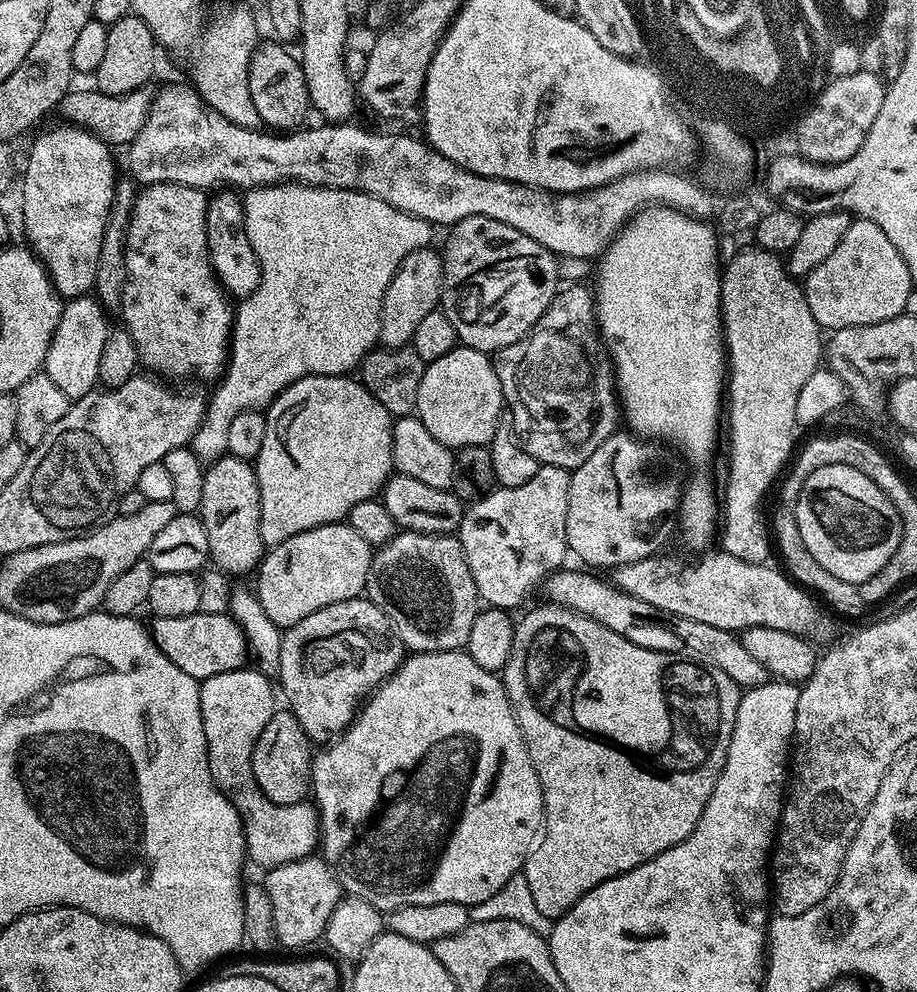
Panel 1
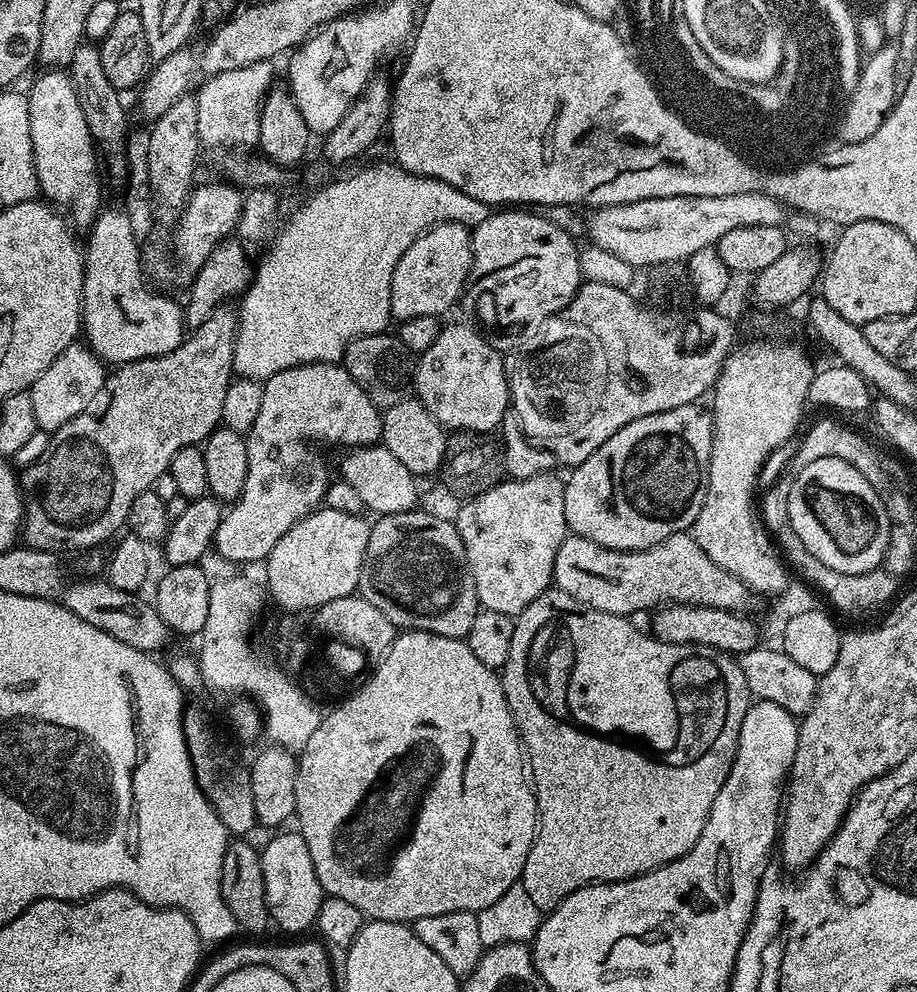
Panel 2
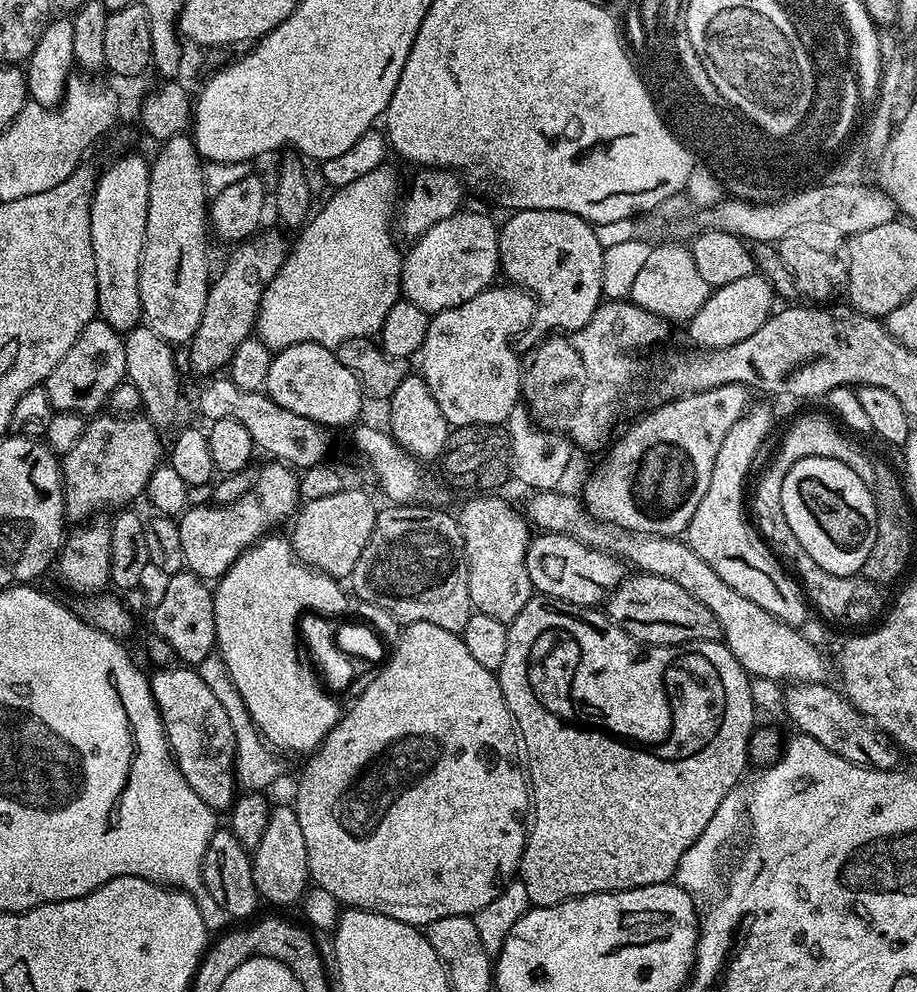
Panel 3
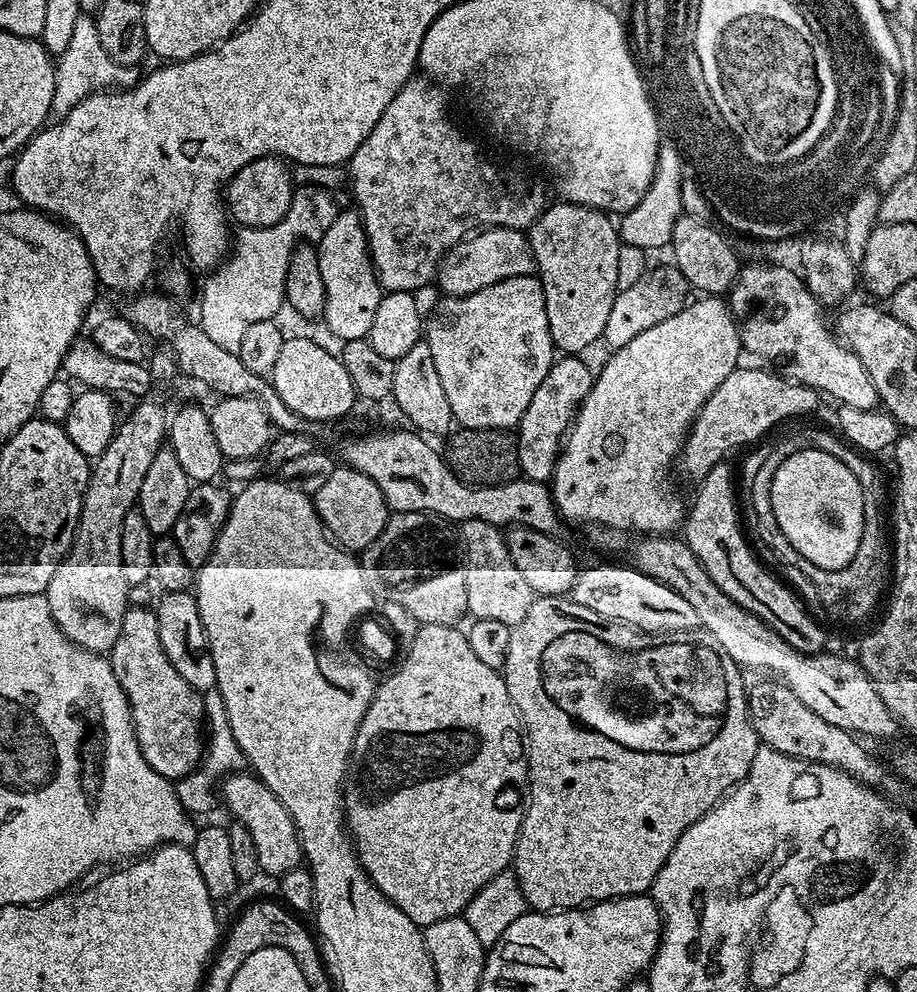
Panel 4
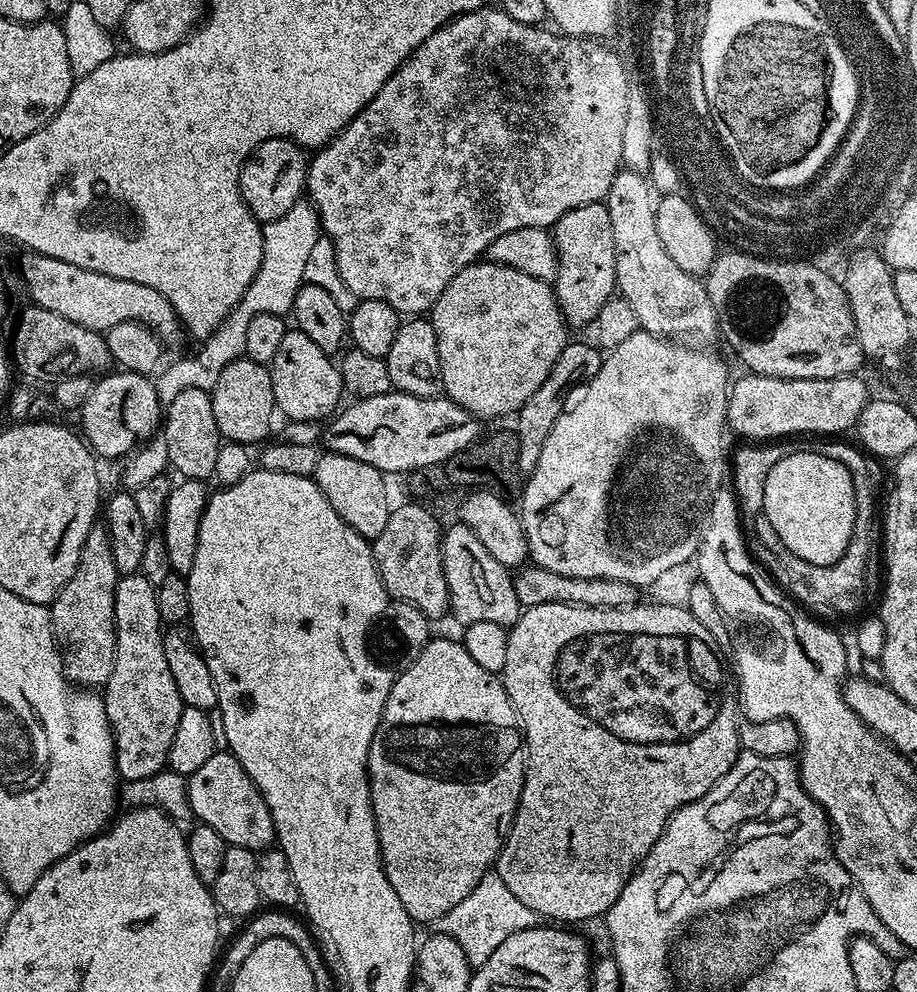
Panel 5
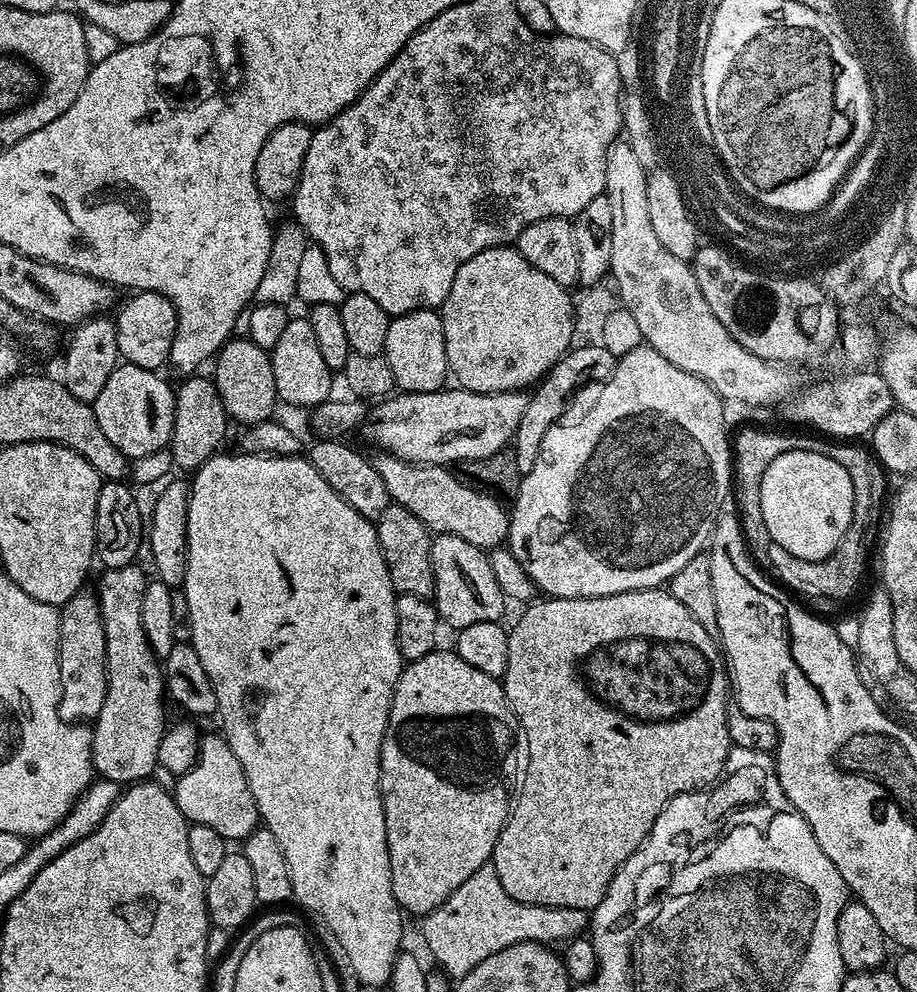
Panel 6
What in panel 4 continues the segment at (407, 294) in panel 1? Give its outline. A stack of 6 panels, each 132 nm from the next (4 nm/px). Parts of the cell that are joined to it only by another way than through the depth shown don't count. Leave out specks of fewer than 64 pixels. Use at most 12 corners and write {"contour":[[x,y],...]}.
{"contour":[[485,228],[440,262],[444,296],[531,276],[536,259],[519,228]]}

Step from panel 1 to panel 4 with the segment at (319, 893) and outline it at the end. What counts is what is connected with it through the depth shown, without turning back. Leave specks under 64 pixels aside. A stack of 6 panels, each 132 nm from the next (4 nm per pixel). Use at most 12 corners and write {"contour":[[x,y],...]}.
{"contour":[[259,776],[222,781],[222,804],[250,830],[261,873],[301,863],[286,806]]}

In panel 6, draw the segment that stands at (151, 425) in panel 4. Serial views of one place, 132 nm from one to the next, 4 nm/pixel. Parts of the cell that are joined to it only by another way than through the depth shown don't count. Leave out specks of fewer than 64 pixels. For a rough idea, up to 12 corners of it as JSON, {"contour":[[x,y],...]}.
{"contour":[[95,595],[59,609],[60,716],[95,722],[108,689]]}

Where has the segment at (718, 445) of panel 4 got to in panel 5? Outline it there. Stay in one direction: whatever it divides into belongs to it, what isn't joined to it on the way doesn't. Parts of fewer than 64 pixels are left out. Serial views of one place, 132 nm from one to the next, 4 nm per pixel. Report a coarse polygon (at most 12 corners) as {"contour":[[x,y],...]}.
{"contour":[[744,374],[727,423],[748,442],[840,434],[870,393],[859,375]]}

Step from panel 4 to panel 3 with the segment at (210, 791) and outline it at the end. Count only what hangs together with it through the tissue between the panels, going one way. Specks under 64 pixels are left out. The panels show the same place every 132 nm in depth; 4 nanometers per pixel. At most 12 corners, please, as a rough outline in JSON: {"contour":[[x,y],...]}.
{"contour":[[224,661],[198,665],[230,714],[236,782],[264,792],[284,772],[281,757],[250,718]]}

